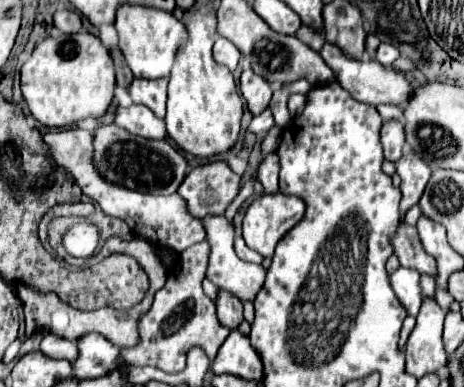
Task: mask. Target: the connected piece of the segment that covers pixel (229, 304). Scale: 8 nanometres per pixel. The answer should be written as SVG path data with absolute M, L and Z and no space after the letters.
M218 288L218 296L216 296L216 308L218 308L218 318L222 320L222 324L226 324L228 328L236 330L238 324L244 320L242 318L242 300L236 298L232 292Z

